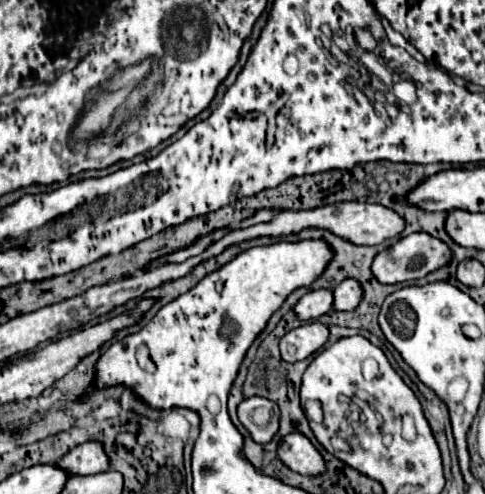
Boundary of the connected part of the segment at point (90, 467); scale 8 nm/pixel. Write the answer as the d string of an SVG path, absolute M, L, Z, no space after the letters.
M89 441L79 447L73 447L69 453L65 453L59 461L53 463L57 469L63 469L71 475L87 477L87 475L97 475L109 469L107 455L101 447L101 443Z

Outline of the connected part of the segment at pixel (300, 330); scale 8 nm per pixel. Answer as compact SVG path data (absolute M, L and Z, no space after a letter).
M303 323L297 329L291 329L287 335L281 337L281 357L287 363L297 363L319 351L329 337L329 329L319 323Z

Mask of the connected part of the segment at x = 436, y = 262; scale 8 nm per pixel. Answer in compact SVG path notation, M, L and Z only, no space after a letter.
M411 233L409 237L403 237L395 245L381 251L371 265L371 271L379 283L395 285L395 283L411 281L411 279L421 279L427 273L447 265L449 261L451 261L451 251L447 249L447 245L443 241L439 241L427 233Z

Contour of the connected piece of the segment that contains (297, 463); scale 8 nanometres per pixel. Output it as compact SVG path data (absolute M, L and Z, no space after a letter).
M291 433L283 437L277 455L291 471L301 475L323 475L327 471L321 453L301 433Z

